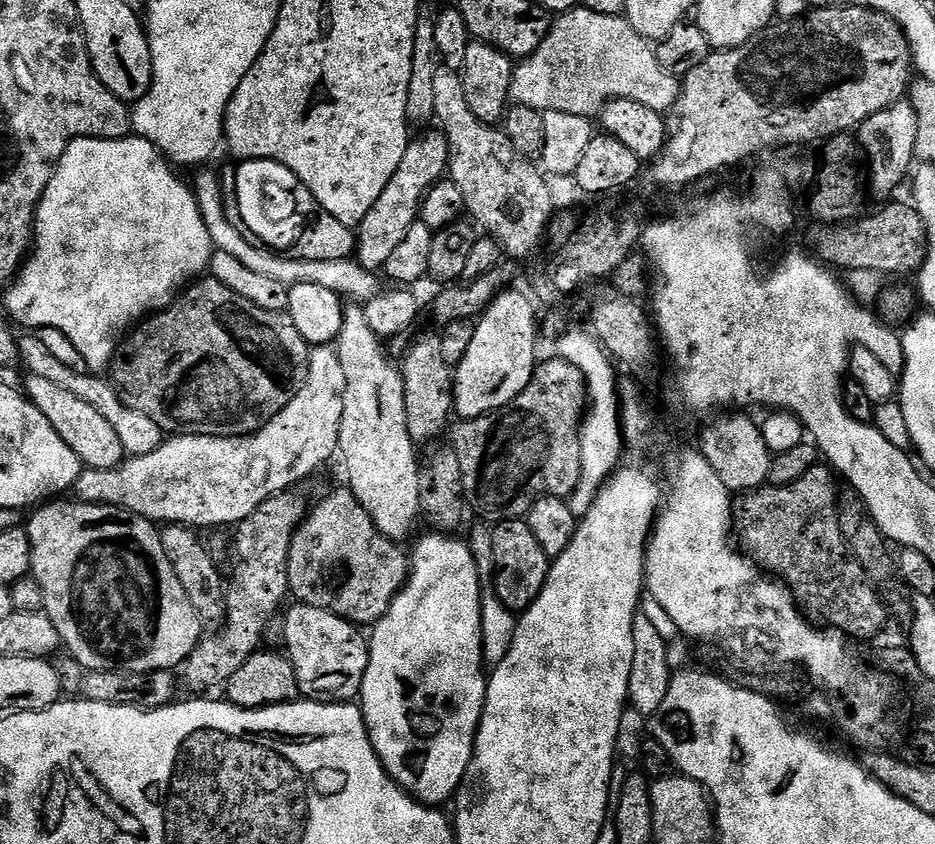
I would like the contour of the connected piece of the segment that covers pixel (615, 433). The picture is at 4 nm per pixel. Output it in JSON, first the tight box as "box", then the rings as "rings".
{"box":[556,331,626,518],"rings":[[[591,331],[567,332],[563,333],[565,336],[556,344],[557,350],[560,351],[557,352],[559,359],[578,366],[588,387],[588,403],[584,419],[580,422],[582,474],[578,478],[575,492],[567,497],[570,510],[579,518],[588,513],[590,506],[594,504],[594,498],[598,498],[602,486],[621,463],[620,455],[623,454],[624,448],[626,449],[626,441],[620,422],[622,398],[618,393],[618,384],[616,388],[617,365]]]}

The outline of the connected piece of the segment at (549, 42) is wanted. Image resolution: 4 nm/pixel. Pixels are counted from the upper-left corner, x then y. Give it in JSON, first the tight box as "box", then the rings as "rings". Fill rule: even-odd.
{"box":[510,6,680,118],"rings":[[[577,6],[557,15],[538,50],[515,65],[510,100],[512,104],[525,104],[542,113],[562,110],[562,114],[589,118],[595,117],[610,100],[642,102],[642,106],[650,106],[650,110],[664,114],[675,106],[680,97],[680,86],[676,73],[668,72],[660,65],[655,47],[645,36],[638,34],[624,16],[594,14],[594,10]]]}

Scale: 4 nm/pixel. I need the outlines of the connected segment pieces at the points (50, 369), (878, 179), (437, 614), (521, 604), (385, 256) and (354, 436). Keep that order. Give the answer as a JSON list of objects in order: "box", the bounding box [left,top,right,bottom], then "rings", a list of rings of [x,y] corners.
[{"box":[18,335,166,456],"rings":[[[21,335],[18,340],[18,360],[21,365],[24,363],[29,368],[27,371],[31,375],[47,378],[49,382],[55,382],[58,386],[62,386],[62,390],[70,390],[70,394],[82,398],[82,402],[94,406],[94,410],[98,410],[98,414],[102,414],[102,418],[106,418],[106,422],[110,422],[110,426],[114,426],[114,431],[122,441],[122,446],[128,456],[145,456],[150,454],[150,450],[158,450],[158,446],[166,439],[166,434],[160,429],[158,422],[146,418],[146,414],[138,414],[138,410],[130,410],[130,406],[126,406],[122,402],[120,393],[103,375],[69,370],[67,366],[62,366],[62,362],[58,362],[47,352],[46,346],[42,346],[37,335],[24,335],[28,336]]]},{"box":[858,98,918,196],"rings":[[[908,98],[886,106],[878,114],[866,118],[858,129],[860,144],[868,155],[868,176],[872,179],[872,188],[880,196],[888,196],[913,171],[916,160],[915,143],[917,141],[918,114]]]},{"box":[358,531,488,806],"rings":[[[429,531],[429,536],[424,536],[416,544],[416,549],[410,552],[410,567],[408,581],[400,589],[400,593],[392,600],[388,612],[370,632],[370,647],[368,650],[368,665],[366,678],[362,678],[362,690],[358,697],[358,707],[364,713],[364,725],[370,734],[370,742],[388,772],[388,778],[404,789],[413,800],[425,806],[444,806],[451,801],[472,761],[472,752],[476,749],[476,731],[482,718],[482,710],[488,693],[486,679],[486,665],[482,654],[482,614],[480,606],[480,575],[473,560],[471,548],[463,539],[455,540],[452,534],[441,534],[439,531]]]},{"box":[492,519,550,614],"rings":[[[527,519],[502,520],[492,528],[492,588],[502,606],[509,608],[513,614],[523,614],[535,602],[546,582],[549,567],[550,557],[542,550],[542,546],[538,546],[538,538],[534,538]]]},{"box":[355,131,448,270],"rings":[[[439,131],[428,132],[425,136],[409,139],[406,154],[402,154],[402,163],[394,170],[394,178],[382,190],[382,198],[374,202],[370,214],[362,218],[359,228],[355,229],[355,261],[369,270],[383,269],[390,258],[390,253],[401,244],[406,230],[420,215],[420,204],[424,195],[438,181],[445,179],[448,170],[448,140]]]},{"box":[334,303,422,542],"rings":[[[349,303],[344,310],[340,336],[334,342],[346,374],[338,456],[344,459],[348,491],[358,498],[374,526],[388,539],[404,542],[416,519],[422,516],[418,494],[422,464],[406,426],[406,394],[401,369],[392,365],[393,357],[386,348],[384,353],[380,344],[383,344],[381,337],[370,330],[363,307]]]}]

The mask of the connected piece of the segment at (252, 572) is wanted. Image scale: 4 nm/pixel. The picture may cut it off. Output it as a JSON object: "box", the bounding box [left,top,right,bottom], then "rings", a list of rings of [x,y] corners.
{"box":[178,490,310,694],"rings":[[[296,490],[279,492],[277,496],[262,502],[262,506],[258,506],[254,514],[250,514],[250,518],[235,525],[236,537],[232,540],[232,580],[230,576],[230,583],[226,588],[226,619],[219,629],[221,632],[217,636],[205,635],[200,645],[185,658],[178,669],[183,687],[185,684],[192,691],[189,693],[208,694],[211,693],[208,692],[211,688],[223,689],[230,682],[231,676],[242,667],[242,662],[246,662],[246,658],[250,658],[250,654],[254,654],[261,647],[260,639],[264,636],[268,619],[275,614],[284,596],[289,595],[288,554],[292,545],[292,536],[310,508],[309,501],[304,501],[298,493],[299,491]]]}

